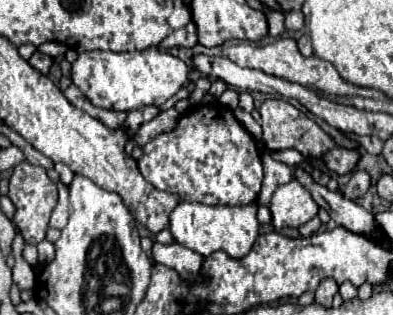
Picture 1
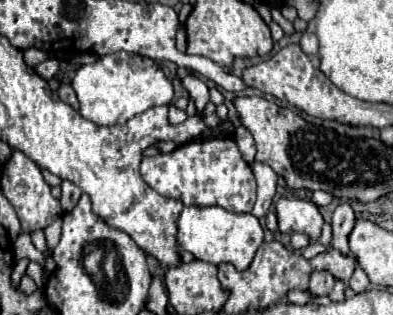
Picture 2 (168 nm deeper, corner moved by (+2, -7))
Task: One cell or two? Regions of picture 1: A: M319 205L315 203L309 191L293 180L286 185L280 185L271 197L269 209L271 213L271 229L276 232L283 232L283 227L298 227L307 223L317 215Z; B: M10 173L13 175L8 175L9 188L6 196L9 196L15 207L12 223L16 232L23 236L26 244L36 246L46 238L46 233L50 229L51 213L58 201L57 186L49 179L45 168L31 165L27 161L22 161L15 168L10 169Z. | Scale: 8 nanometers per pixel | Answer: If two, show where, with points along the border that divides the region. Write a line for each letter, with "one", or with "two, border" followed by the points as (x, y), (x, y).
A: one
B: one

